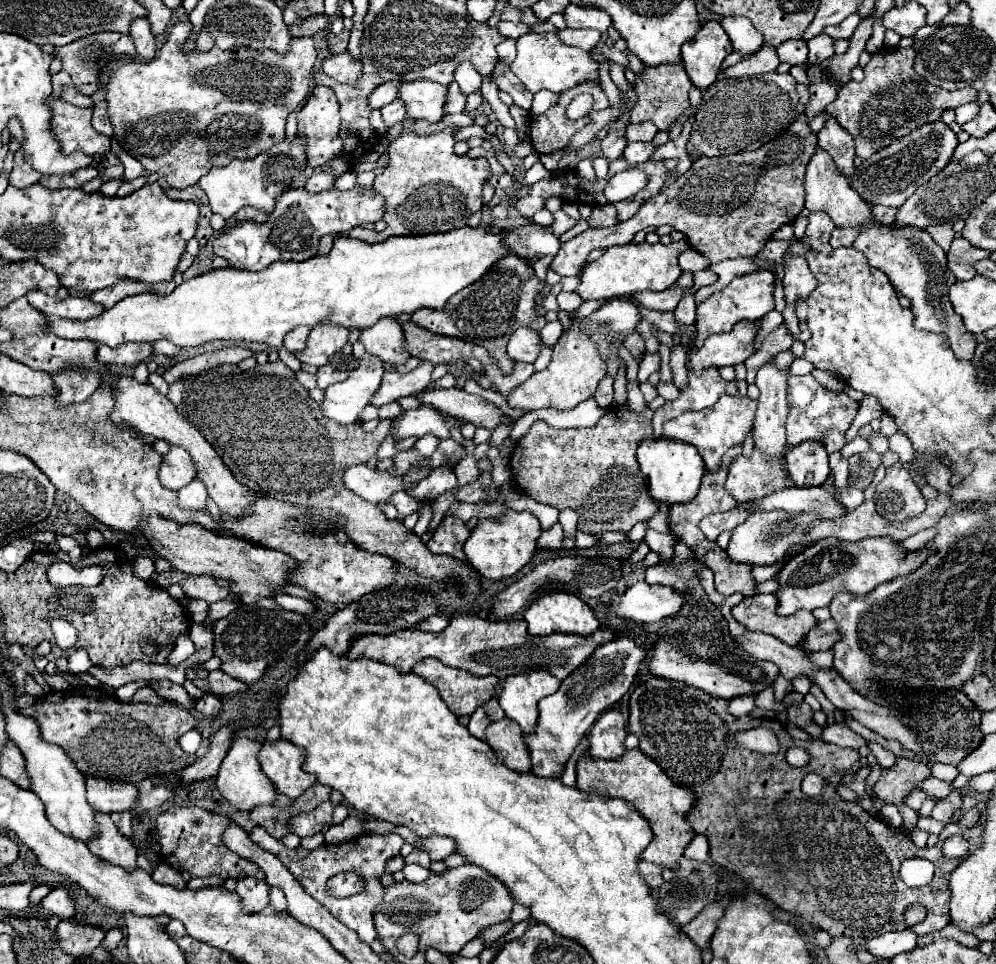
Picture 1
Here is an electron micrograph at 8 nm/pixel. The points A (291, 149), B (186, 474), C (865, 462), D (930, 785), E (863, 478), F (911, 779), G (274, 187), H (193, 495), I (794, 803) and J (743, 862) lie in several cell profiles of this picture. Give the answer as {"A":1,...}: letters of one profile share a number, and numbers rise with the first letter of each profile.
{"A":1,"B":2,"C":3,"D":4,"E":3,"F":5,"G":1,"H":6,"I":7,"J":7}

